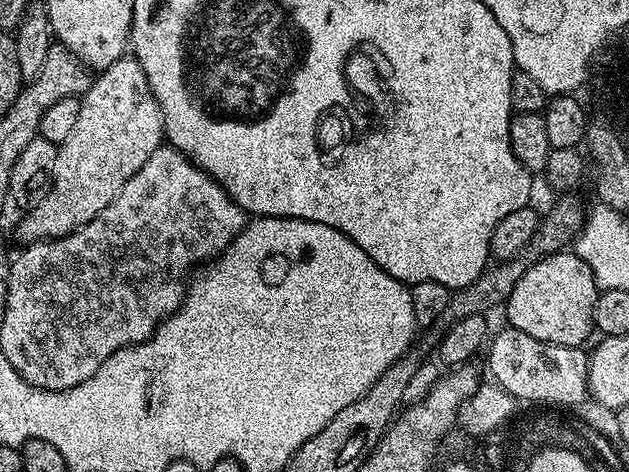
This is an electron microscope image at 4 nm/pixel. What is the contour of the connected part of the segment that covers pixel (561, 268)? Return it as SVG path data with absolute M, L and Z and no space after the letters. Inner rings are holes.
M575 252L543 255L531 263L522 280L514 284L514 292L510 292L506 303L507 325L518 332L526 332L526 336L534 336L534 340L583 347L584 341L594 334L592 317L597 293L590 264Z

